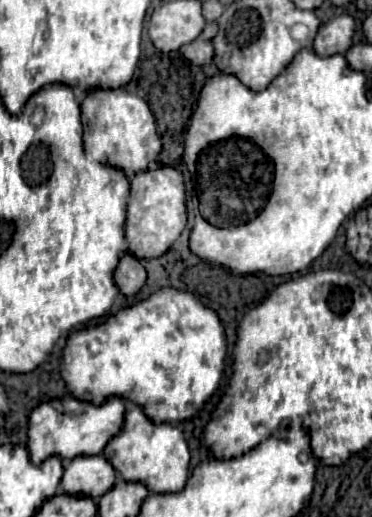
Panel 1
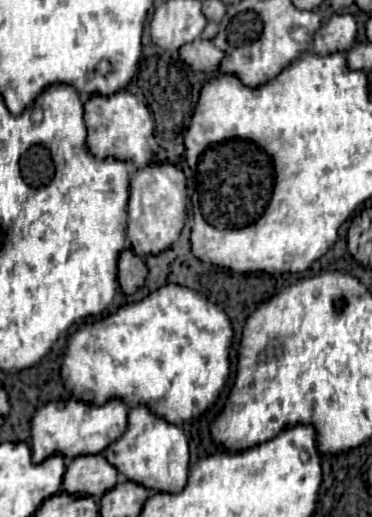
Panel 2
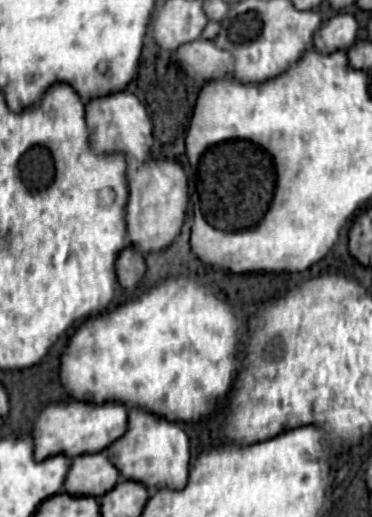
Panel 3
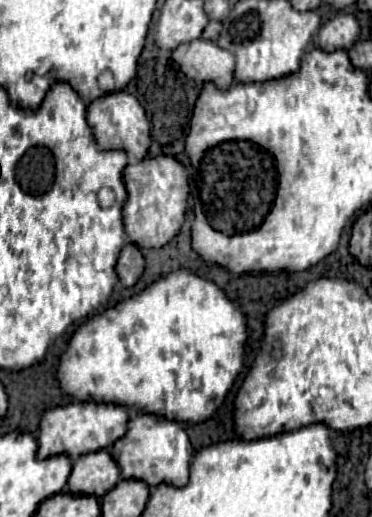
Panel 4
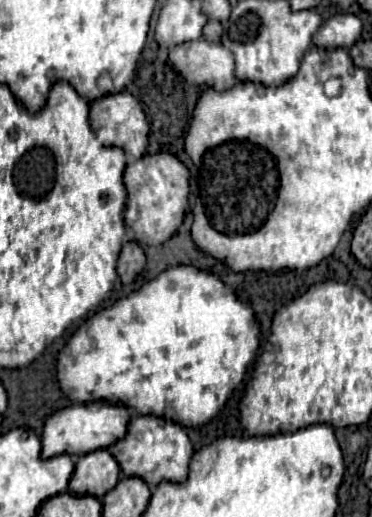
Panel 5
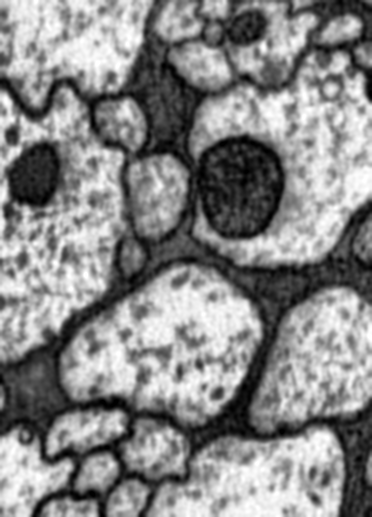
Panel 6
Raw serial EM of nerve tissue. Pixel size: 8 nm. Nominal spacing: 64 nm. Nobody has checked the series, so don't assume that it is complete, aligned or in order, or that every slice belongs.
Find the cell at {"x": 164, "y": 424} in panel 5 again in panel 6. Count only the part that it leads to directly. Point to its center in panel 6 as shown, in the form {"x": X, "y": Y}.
{"x": 156, "y": 449}

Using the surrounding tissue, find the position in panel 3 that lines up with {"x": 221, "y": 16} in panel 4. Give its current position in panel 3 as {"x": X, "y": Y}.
{"x": 221, "y": 16}

